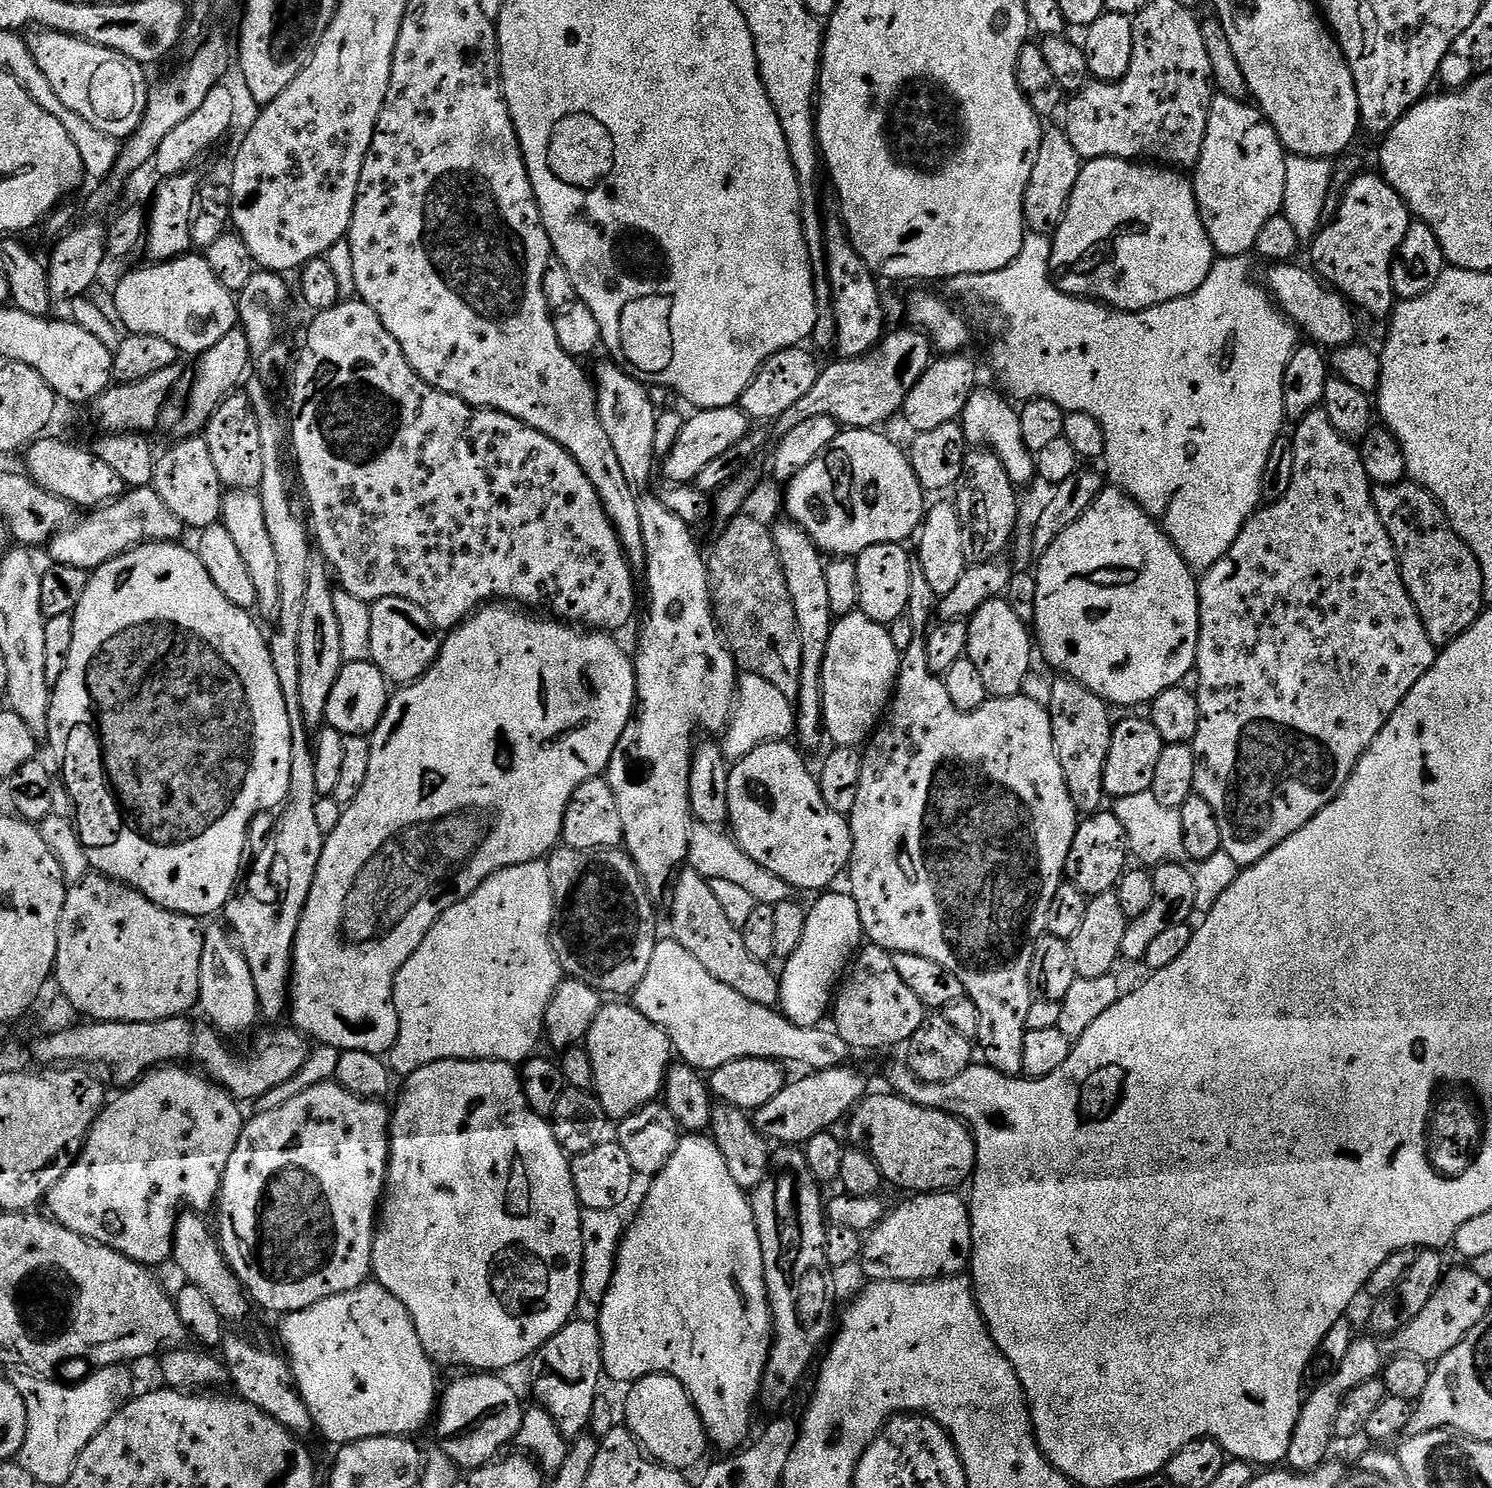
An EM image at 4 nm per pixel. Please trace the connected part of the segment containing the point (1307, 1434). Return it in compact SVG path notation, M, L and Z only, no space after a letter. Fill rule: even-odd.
M1367 1334L1353 1339L1349 1352L1333 1367L1330 1375L1323 1377L1312 1393L1303 1397L1298 1422L1294 1426L1294 1438L1290 1438L1290 1450L1286 1461L1293 1472L1311 1472L1329 1459L1328 1447L1336 1436L1334 1418L1338 1414L1338 1406L1354 1386L1362 1386L1362 1382L1377 1379L1383 1373L1386 1356L1380 1353L1381 1341L1375 1335Z

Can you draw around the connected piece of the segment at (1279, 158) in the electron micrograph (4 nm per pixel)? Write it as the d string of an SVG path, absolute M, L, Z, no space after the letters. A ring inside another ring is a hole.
M1223 94L1213 95L1212 105L1208 107L1202 154L1194 169L1194 187L1202 226L1206 226L1213 253L1220 258L1248 256L1256 247L1262 226L1266 226L1270 218L1281 215L1286 194L1284 146L1259 108L1244 100L1235 100Z

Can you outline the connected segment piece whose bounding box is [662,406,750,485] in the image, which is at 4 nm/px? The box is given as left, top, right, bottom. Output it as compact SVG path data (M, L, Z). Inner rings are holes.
M739 406L705 408L691 414L693 416L689 415L685 419L682 434L678 434L674 446L662 460L664 476L673 485L692 484L709 462L714 462L714 458L726 454L730 446L742 442L742 438L746 438L750 431L750 417Z

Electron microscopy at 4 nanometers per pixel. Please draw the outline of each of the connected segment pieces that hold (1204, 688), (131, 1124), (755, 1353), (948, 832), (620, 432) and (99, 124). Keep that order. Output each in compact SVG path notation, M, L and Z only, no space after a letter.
M1322 410L1306 414L1295 425L1296 432L1291 433L1294 446L1294 478L1290 481L1290 490L1282 494L1282 498L1273 504L1265 503L1242 526L1238 538L1234 538L1234 546L1214 562L1199 577L1200 589L1200 633L1198 634L1198 650L1196 666L1200 685L1196 691L1196 701L1200 707L1198 734L1191 745L1196 755L1194 766L1195 795L1206 798L1214 810L1214 818L1218 818L1218 830L1222 833L1222 851L1230 854L1234 862L1247 866L1258 862L1274 846L1286 842L1310 818L1314 818L1346 786L1354 766L1366 754L1370 742L1378 738L1382 726L1390 722L1394 710L1418 686L1418 678L1434 666L1438 655L1435 644L1430 642L1430 634L1426 634L1426 626L1406 590L1406 582L1402 582L1400 567L1396 561L1396 551L1390 542L1390 534L1386 534L1386 526L1382 526L1382 518L1378 518L1378 510L1374 510L1372 501L1373 482L1366 474L1366 466L1362 466L1359 447L1346 439L1330 422L1328 415Z
M161 1066L154 1068L144 1075L135 1084L125 1087L121 1096L116 1096L105 1103L103 1110L98 1114L98 1118L88 1131L88 1138L84 1141L84 1148L71 1166L62 1174L62 1178L51 1188L46 1197L46 1205L50 1211L51 1219L55 1220L63 1228L74 1230L85 1240L94 1240L98 1244L104 1244L107 1248L113 1248L116 1252L121 1252L126 1258L137 1260L145 1266L156 1266L163 1260L172 1260L172 1235L176 1229L176 1217L182 1211L180 1203L184 1200L185 1209L207 1213L207 1208L217 1203L220 1195L220 1187L226 1174L226 1166L230 1162L230 1154L234 1154L234 1146L238 1146L238 1138L242 1134L246 1123L246 1116L240 1113L241 1105L236 1097L231 1096L227 1088L212 1083L207 1076L188 1066Z
M708 1134L681 1135L678 1146L666 1162L666 1166L657 1176L651 1177L648 1193L644 1196L644 1205L636 1216L636 1221L627 1225L620 1249L616 1255L614 1278L610 1278L610 1290L606 1298L598 1305L598 1323L600 1325L600 1349L604 1359L604 1370L607 1379L617 1380L623 1386L631 1386L644 1376L672 1376L690 1394L704 1427L709 1430L720 1428L720 1437L715 1437L714 1444L721 1448L721 1453L728 1454L739 1449L749 1439L748 1427L752 1424L752 1407L756 1396L761 1395L764 1382L764 1368L768 1365L768 1350L772 1347L772 1307L768 1305L768 1291L762 1262L762 1242L758 1238L758 1226L752 1213L752 1201L749 1193L730 1178L726 1167L726 1158L718 1150L715 1140Z
M913 558L910 562L910 602L906 615L918 635L914 642L910 642L910 650L906 650L900 657L896 690L892 693L886 715L862 752L862 783L858 785L858 798L854 801L850 817L852 862L846 876L847 879L852 879L850 895L854 902L858 902L858 914L862 918L867 943L877 944L890 953L918 954L922 958L930 958L930 962L938 962L938 966L946 966L950 974L962 981L964 995L971 998L974 1006L978 1006L978 1034L974 1040L978 1045L979 1055L980 1052L984 1055L981 1056L983 1063L989 1064L1004 1076L1019 1077L1024 1071L1022 1042L1028 1033L1026 1013L1030 1011L1034 999L1030 986L1030 962L1034 958L1034 946L1048 931L1046 918L1050 914L1050 902L1054 902L1054 894L1058 894L1058 886L1065 879L1064 867L1068 861L1070 846L1074 842L1078 813L1066 786L1066 774L1062 774L1062 762L1058 762L1058 750L1054 750L1054 734L1050 730L1050 714L1045 705L1030 702L1030 698L1021 694L1001 700L990 698L985 704L978 706L978 710L963 712L958 710L958 706L954 706L954 702L950 702L950 694L946 694L943 679L929 672L926 639L920 634L927 633L937 608L938 598L926 582L922 562Z
M607 363L597 366L596 376L594 372L598 414L602 418L602 426L606 426L606 435L614 445L614 454L618 454L622 474L626 474L626 482L641 486L640 484L651 478L652 460L657 459L654 450L654 426L658 407L656 408L651 394L647 392L649 389L631 371L625 370L619 363Z
M32 30L27 33L28 49L38 62L38 70L46 74L50 90L58 94L66 110L74 110L78 118L86 118L94 130L123 141L138 130L140 119L148 105L149 81L144 81L145 69L138 62L118 54L106 46L94 46L70 34Z

